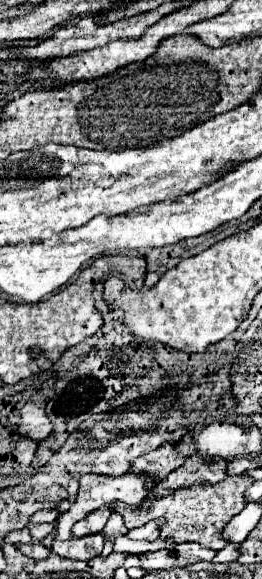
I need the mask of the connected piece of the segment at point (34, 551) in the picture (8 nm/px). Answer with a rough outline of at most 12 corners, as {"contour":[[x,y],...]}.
{"contour":[[41,542],[19,544],[31,558],[45,558],[49,550]]}

